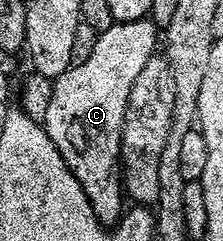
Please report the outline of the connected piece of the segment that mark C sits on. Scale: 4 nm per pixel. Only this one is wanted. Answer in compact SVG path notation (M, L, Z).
M145 17L129 23L113 22L110 29L99 32L94 53L82 65L70 66L52 80L50 106L47 107L46 117L42 120L44 128L50 141L54 141L62 161L66 161L70 173L78 177L78 185L82 185L82 193L86 193L96 214L96 220L105 225L119 223L126 210L120 164L120 138L126 117L126 103L130 97L130 89L134 89L138 73L142 73L146 61L157 47L158 28L151 18Z

